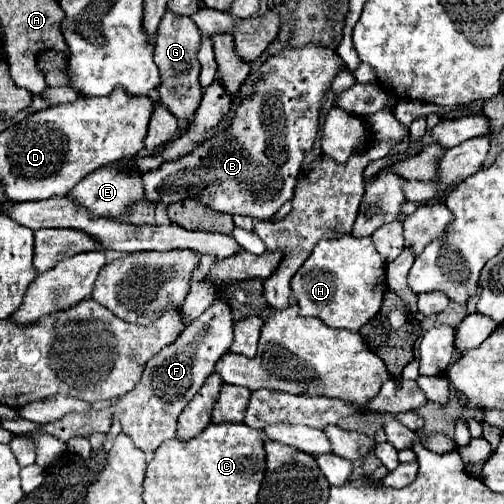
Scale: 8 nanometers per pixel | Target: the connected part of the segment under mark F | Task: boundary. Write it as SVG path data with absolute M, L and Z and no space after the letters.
M217 300L197 320L193 320L193 324L189 324L173 344L165 346L147 362L139 384L113 404L113 418L121 422L123 432L137 444L137 448L143 452L155 452L165 440L175 438L177 416L205 384L207 376L213 374L215 362L231 344L233 318L229 316L229 308Z

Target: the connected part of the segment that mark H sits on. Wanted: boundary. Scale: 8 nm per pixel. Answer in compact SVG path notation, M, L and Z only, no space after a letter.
M345 234L335 240L321 240L293 276L291 290L293 296L297 296L301 316L315 316L329 328L359 330L381 308L387 290L385 260L375 250L371 236L355 238Z

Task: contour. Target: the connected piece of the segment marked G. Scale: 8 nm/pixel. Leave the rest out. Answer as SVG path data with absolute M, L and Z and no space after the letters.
M167 10L161 18L157 38L155 38L155 64L161 74L161 88L157 88L161 104L181 122L189 122L199 104L201 104L201 86L199 86L199 62L197 62L197 44L201 32L189 16L177 16Z

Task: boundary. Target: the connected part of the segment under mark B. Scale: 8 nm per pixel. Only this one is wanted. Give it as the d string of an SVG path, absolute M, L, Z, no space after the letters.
M307 44L303 48L285 48L281 54L271 56L261 66L261 80L255 84L253 94L241 102L233 124L227 130L205 140L205 144L195 148L189 156L167 162L157 170L147 172L143 176L145 198L155 204L173 204L185 198L197 198L201 204L217 212L245 214L255 220L271 220L277 210L293 196L301 162L313 148L319 130L319 110L341 66L343 60L337 56L335 50L317 44Z

